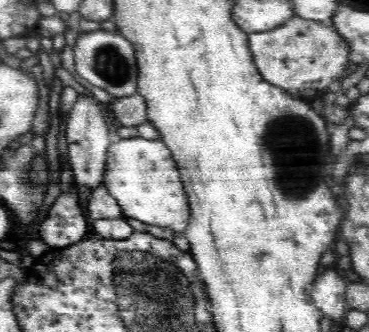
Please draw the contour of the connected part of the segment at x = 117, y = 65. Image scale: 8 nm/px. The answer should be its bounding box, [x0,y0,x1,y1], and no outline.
[74,29,137,97]

